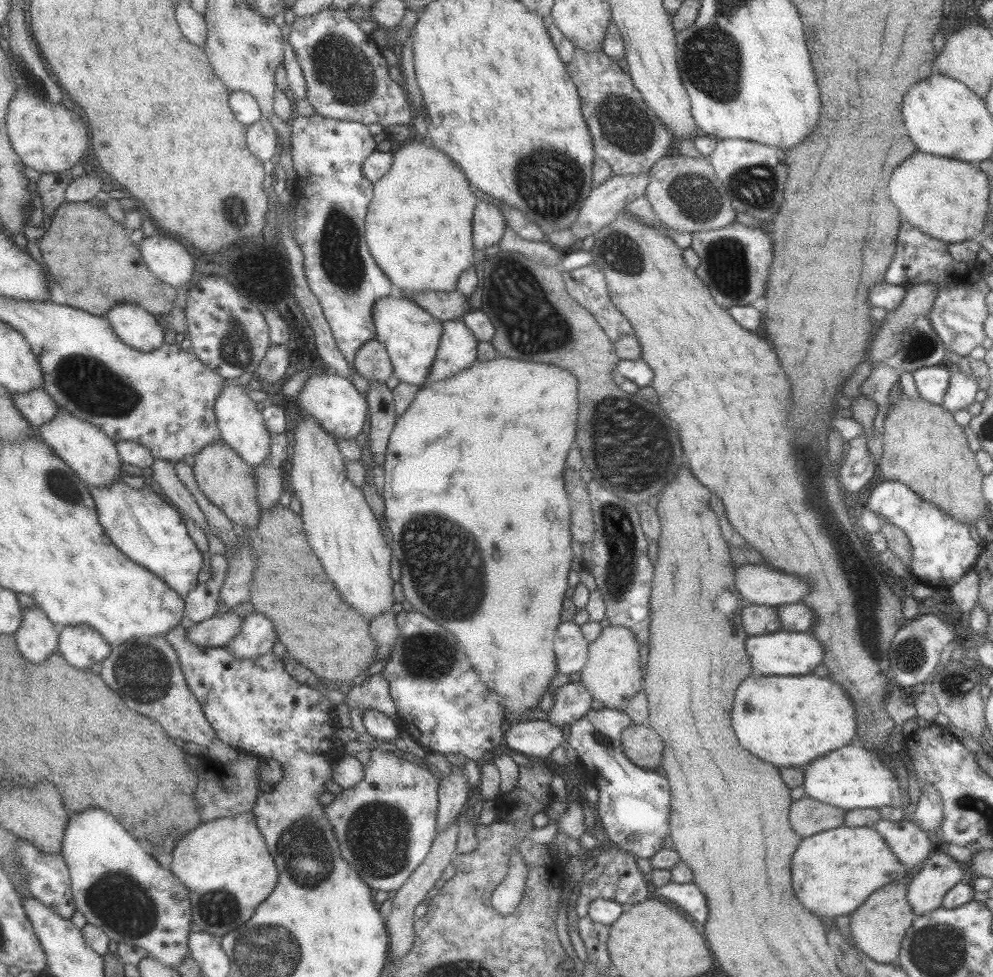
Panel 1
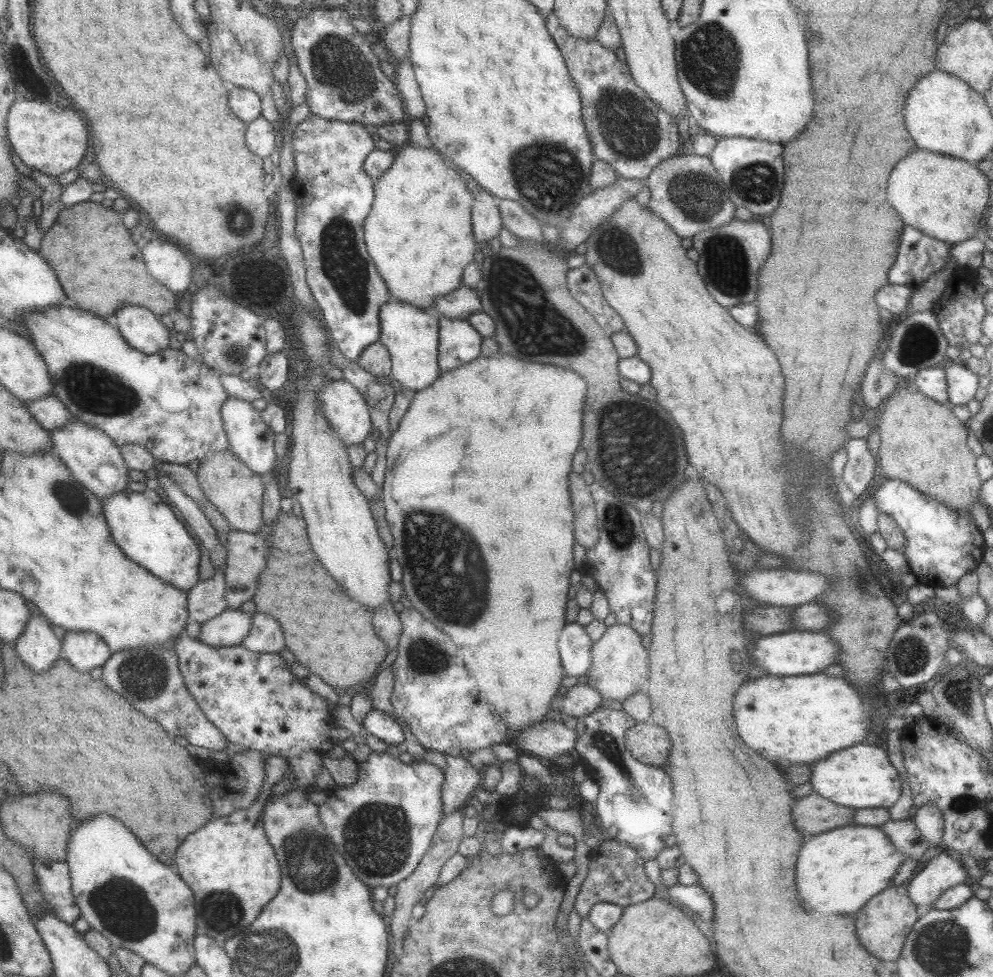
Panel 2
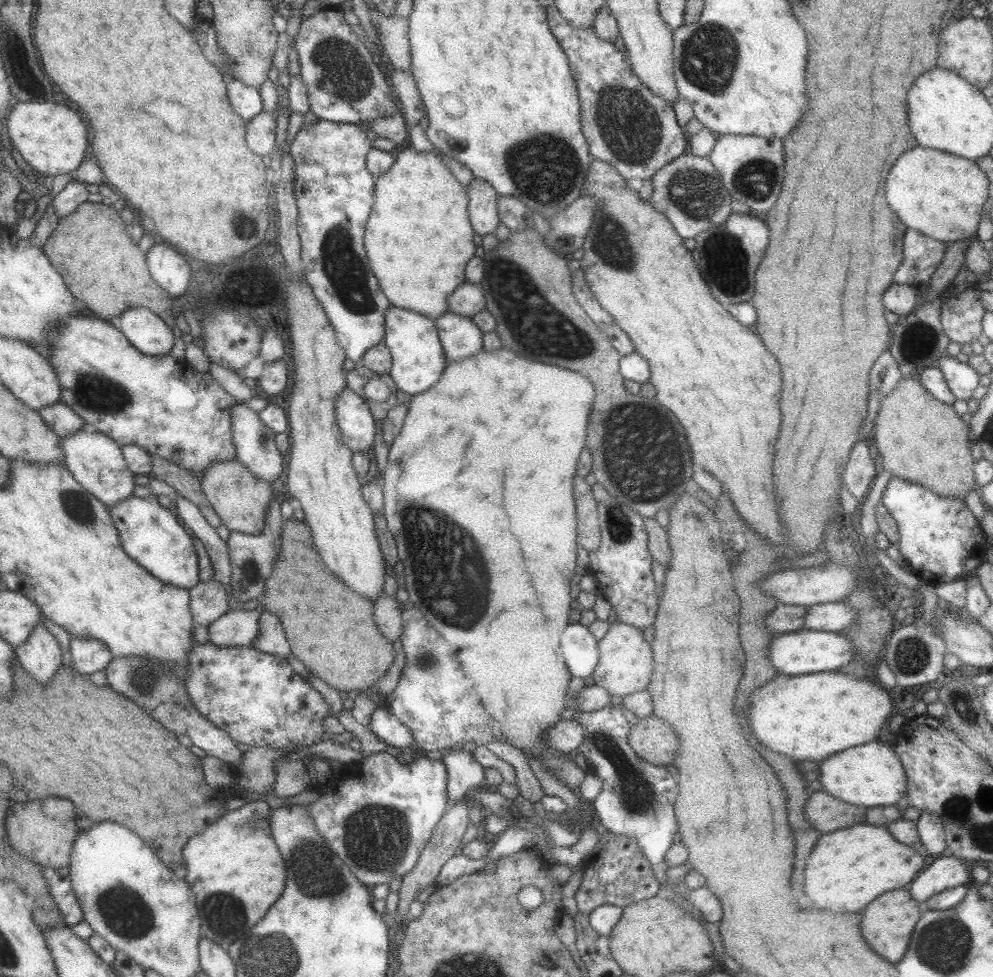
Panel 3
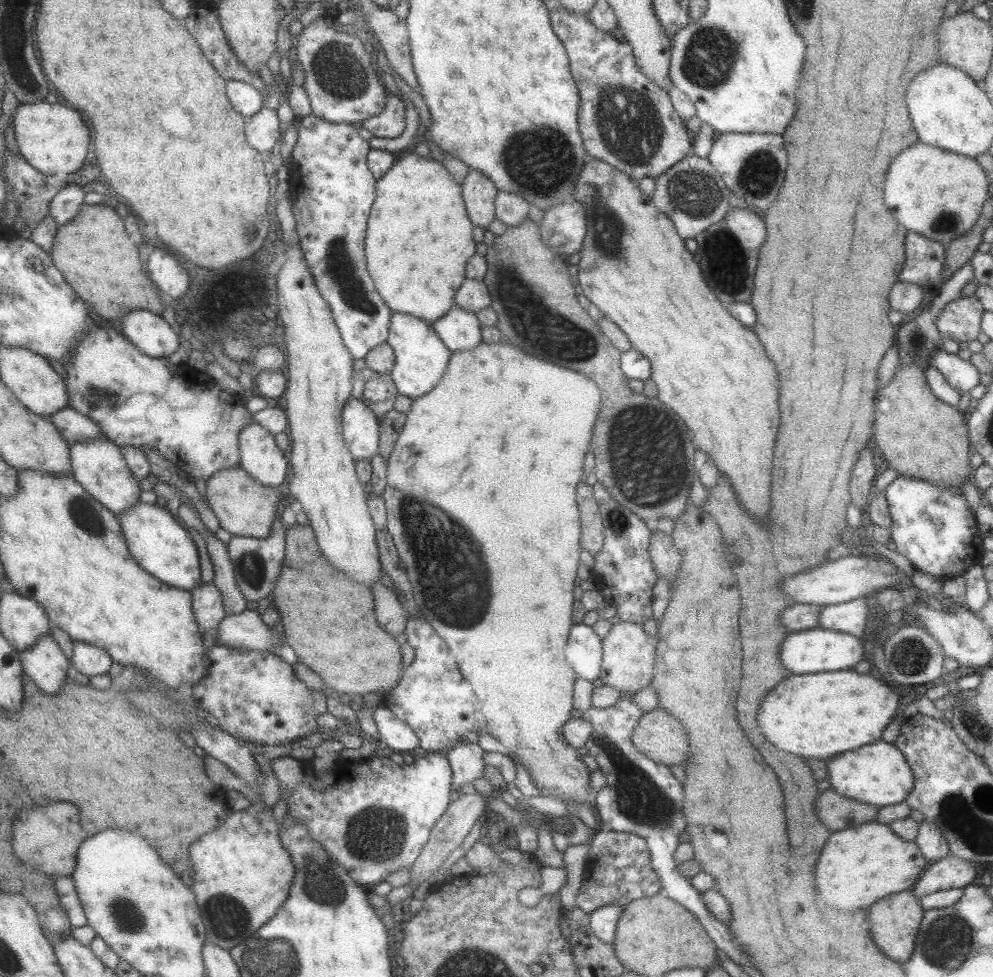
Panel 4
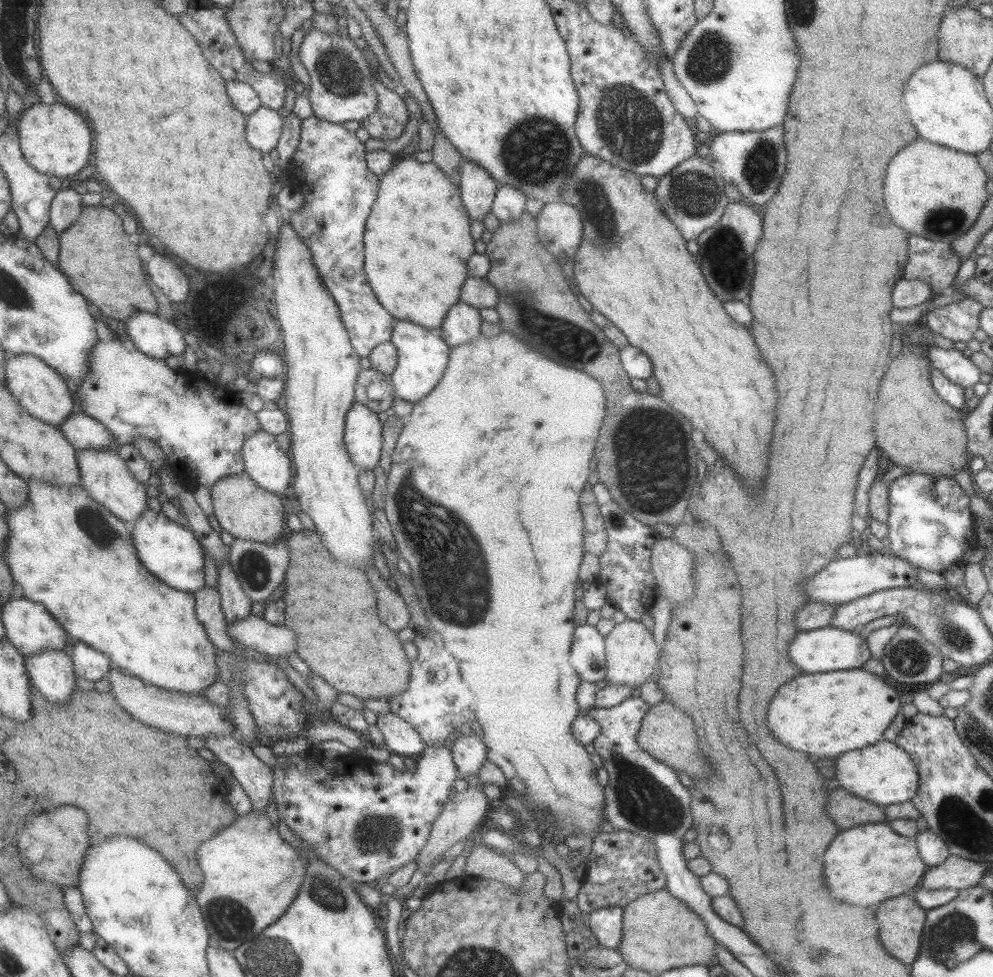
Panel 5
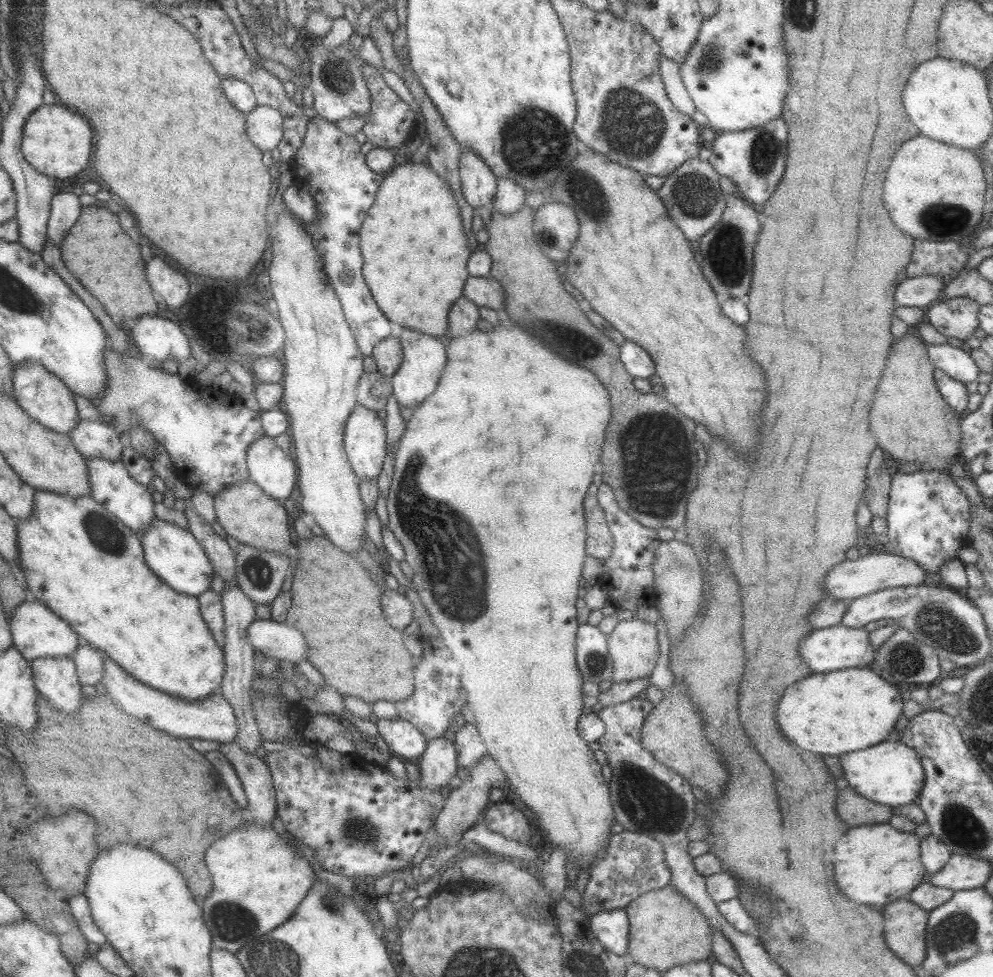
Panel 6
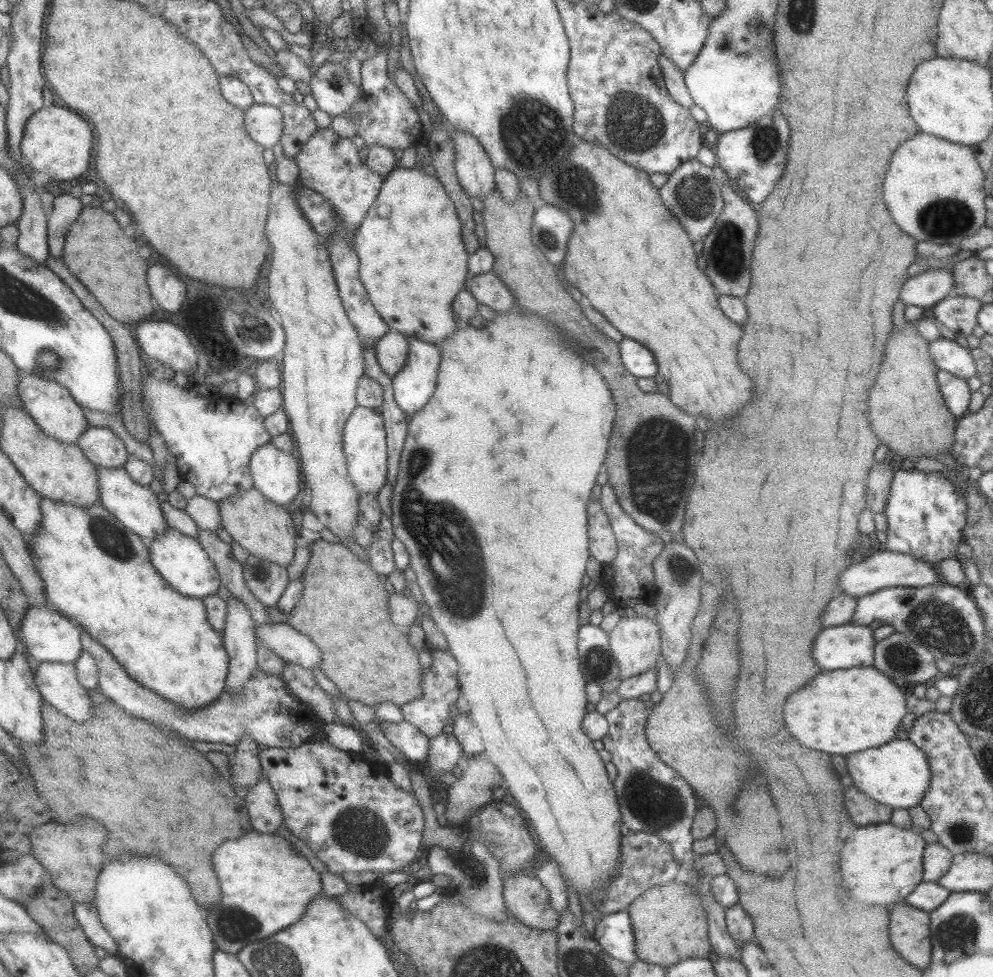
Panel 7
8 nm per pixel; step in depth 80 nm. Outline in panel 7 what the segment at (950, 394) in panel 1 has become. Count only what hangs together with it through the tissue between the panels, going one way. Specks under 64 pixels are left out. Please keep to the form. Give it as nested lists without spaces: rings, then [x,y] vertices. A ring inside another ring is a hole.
[[[939,337],[928,343],[928,351],[933,364],[949,375],[967,381],[976,376],[975,362],[967,347],[961,347],[955,340]]]

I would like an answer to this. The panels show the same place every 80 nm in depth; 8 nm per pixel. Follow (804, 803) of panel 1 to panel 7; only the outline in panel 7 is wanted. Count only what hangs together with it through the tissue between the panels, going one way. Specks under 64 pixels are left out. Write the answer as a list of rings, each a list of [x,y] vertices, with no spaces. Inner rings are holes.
[[[845,788],[843,806],[855,824],[874,825],[887,823],[892,809],[863,796],[855,788]]]

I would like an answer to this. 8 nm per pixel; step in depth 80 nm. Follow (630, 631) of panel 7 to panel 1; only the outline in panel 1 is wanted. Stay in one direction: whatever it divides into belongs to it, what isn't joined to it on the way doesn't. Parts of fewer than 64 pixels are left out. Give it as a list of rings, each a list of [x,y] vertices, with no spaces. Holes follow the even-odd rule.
[[[603,627],[599,636],[588,644],[585,664],[580,668],[580,683],[592,696],[596,706],[623,711],[630,698],[643,691],[644,670],[639,668],[639,644],[626,628]]]

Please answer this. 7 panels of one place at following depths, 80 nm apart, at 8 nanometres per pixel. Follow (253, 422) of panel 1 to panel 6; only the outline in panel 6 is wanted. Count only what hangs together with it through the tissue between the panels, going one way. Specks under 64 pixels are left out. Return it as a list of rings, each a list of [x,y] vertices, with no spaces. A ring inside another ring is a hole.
[[[265,434],[252,440],[245,451],[248,479],[265,494],[282,502],[295,484],[295,462]]]

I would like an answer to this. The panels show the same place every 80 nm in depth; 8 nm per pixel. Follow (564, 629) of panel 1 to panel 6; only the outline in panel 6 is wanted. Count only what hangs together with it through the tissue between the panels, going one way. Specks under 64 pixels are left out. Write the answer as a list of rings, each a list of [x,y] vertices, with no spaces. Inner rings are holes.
[[[588,622],[577,627],[575,660],[582,680],[598,682],[610,680],[612,662],[606,647],[607,636]]]

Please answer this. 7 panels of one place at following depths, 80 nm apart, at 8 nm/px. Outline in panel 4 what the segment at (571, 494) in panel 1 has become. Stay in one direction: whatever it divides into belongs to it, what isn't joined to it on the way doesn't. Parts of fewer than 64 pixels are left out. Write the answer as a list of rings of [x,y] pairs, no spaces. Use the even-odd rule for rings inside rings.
[[[583,480],[575,488],[575,496],[580,521],[580,548],[594,556],[600,551],[604,539],[598,504],[594,499],[592,487]]]

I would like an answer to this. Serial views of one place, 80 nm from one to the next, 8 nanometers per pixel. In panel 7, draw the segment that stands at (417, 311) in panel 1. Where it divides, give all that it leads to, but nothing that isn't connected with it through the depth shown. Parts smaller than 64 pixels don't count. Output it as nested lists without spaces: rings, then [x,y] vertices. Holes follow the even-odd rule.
[[[407,339],[407,358],[392,377],[395,404],[406,414],[417,412],[434,392],[441,353],[438,344]]]

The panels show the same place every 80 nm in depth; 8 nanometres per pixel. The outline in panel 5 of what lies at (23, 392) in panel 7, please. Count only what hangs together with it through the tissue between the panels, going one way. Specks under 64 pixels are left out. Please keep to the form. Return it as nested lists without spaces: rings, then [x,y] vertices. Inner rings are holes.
[[[30,354],[8,355],[6,358],[7,388],[19,399],[19,404],[31,416],[55,425],[62,423],[70,412],[75,410],[73,396],[69,393],[62,377],[55,369],[42,361],[38,356]]]

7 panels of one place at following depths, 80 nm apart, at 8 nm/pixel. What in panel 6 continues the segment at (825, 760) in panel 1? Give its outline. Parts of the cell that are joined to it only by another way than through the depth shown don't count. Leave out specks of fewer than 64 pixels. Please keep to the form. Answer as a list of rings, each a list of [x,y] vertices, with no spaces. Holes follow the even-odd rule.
[[[888,738],[885,742],[879,742],[859,752],[843,754],[839,756],[839,764],[843,768],[843,778],[847,780],[847,784],[853,790],[857,790],[857,794],[876,804],[893,807],[914,803],[923,786],[925,774],[919,763],[919,757],[899,740]]]

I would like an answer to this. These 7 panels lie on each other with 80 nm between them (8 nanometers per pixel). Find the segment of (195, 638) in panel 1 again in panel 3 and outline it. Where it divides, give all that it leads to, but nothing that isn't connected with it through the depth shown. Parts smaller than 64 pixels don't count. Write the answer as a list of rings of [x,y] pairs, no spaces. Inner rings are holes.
[[[261,604],[247,611],[242,608],[228,610],[206,626],[208,642],[219,647],[252,646],[263,610]]]

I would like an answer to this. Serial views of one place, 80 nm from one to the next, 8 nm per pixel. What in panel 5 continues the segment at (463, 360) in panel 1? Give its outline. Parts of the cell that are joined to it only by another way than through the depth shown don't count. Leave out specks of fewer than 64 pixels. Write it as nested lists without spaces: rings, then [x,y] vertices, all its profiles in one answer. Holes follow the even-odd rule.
[[[460,302],[449,308],[437,334],[447,346],[459,346],[480,335],[481,318],[477,309]]]

